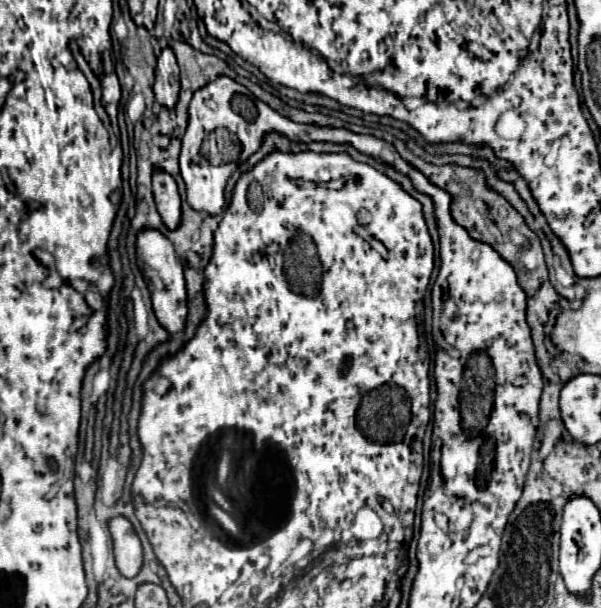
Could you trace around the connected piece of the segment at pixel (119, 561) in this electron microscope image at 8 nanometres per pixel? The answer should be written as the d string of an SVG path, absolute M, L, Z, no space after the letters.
M116 516L108 522L112 542L114 542L114 558L116 568L122 576L134 578L142 566L142 544L132 524L124 516Z

